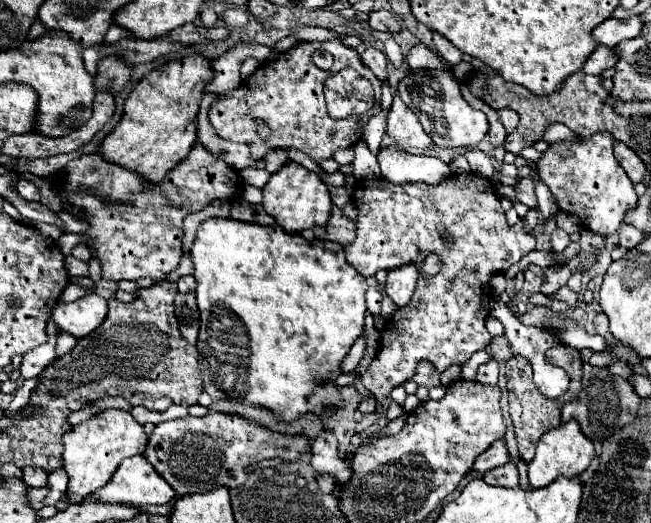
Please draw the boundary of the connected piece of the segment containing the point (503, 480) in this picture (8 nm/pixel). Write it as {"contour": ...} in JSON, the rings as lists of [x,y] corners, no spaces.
{"contour":[[[506,463],[502,467],[496,467],[494,471],[488,471],[482,475],[482,479],[488,485],[498,485],[498,487],[516,487],[518,485],[518,469],[512,463]]]}

